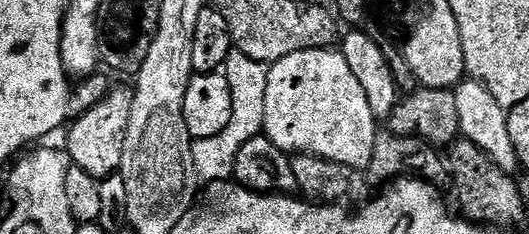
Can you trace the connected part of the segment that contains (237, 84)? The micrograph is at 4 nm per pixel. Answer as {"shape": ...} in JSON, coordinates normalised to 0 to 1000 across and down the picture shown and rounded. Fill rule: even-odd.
{"shape":[[[456,226],[437,231],[423,274],[423,316],[435,355],[440,440],[435,530],[412,577],[372,598],[367,624],[369,722],[384,786],[405,782],[410,765],[435,765],[450,684],[454,637],[469,598],[497,556],[503,517],[503,312],[505,274],[486,269],[476,244]]]}

